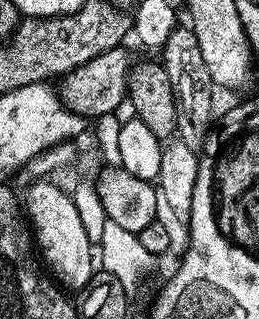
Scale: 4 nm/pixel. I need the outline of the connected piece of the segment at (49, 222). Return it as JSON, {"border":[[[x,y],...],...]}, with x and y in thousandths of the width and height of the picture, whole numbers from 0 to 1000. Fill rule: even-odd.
{"border":[[[139,567],[112,583],[93,621],[100,671],[112,683],[131,746],[158,806],[212,875],[259,906],[328,906],[359,881],[371,846],[363,824],[363,777],[340,752],[324,702],[297,674],[282,618],[205,567]],[[166,796],[166,799],[162,799]],[[359,821],[359,828],[355,828]]]}

